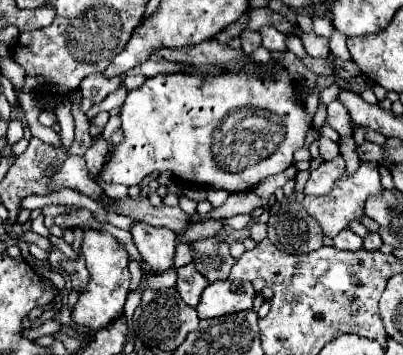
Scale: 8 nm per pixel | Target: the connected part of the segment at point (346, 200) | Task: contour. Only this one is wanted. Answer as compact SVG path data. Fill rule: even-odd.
M360 162L358 170L354 174L346 174L342 172L340 178L334 182L330 194L324 196L306 196L302 200L302 206L306 208L306 212L318 220L318 224L322 226L324 234L328 238L334 238L340 230L344 230L350 222L360 220L364 216L364 204L368 200L368 196L380 196L384 192L382 184L380 184L380 172L378 172L378 162Z

